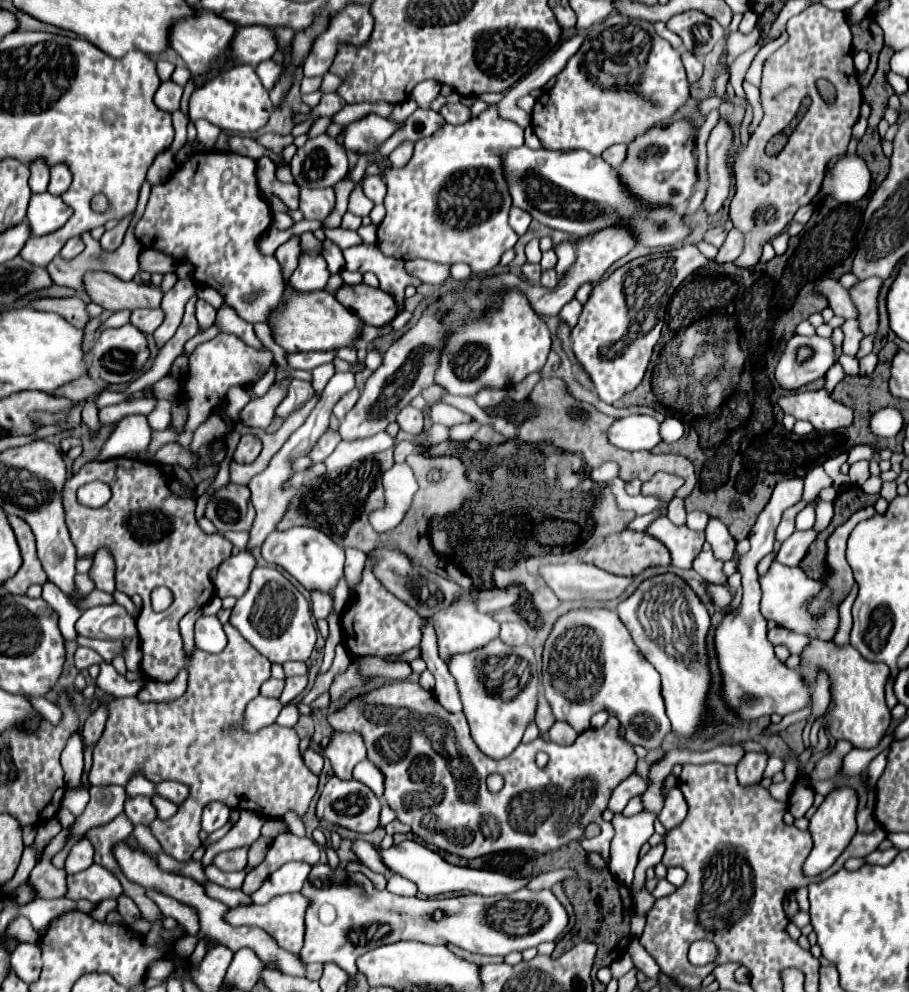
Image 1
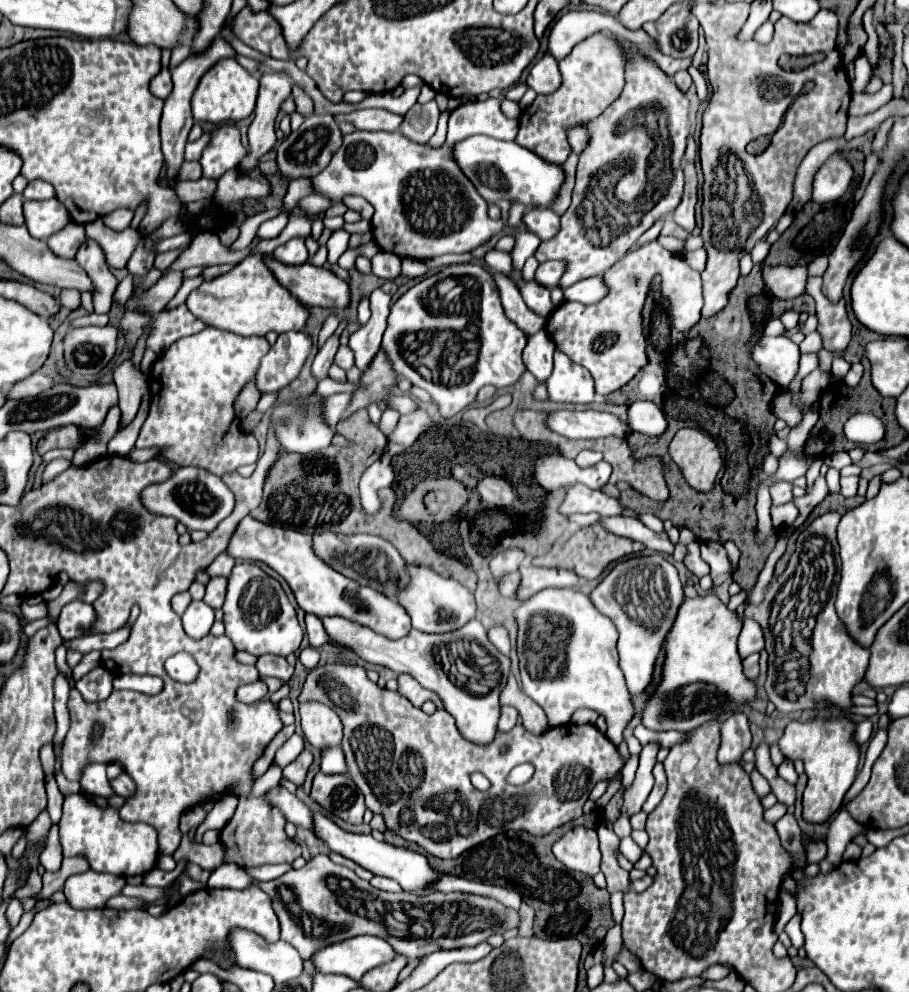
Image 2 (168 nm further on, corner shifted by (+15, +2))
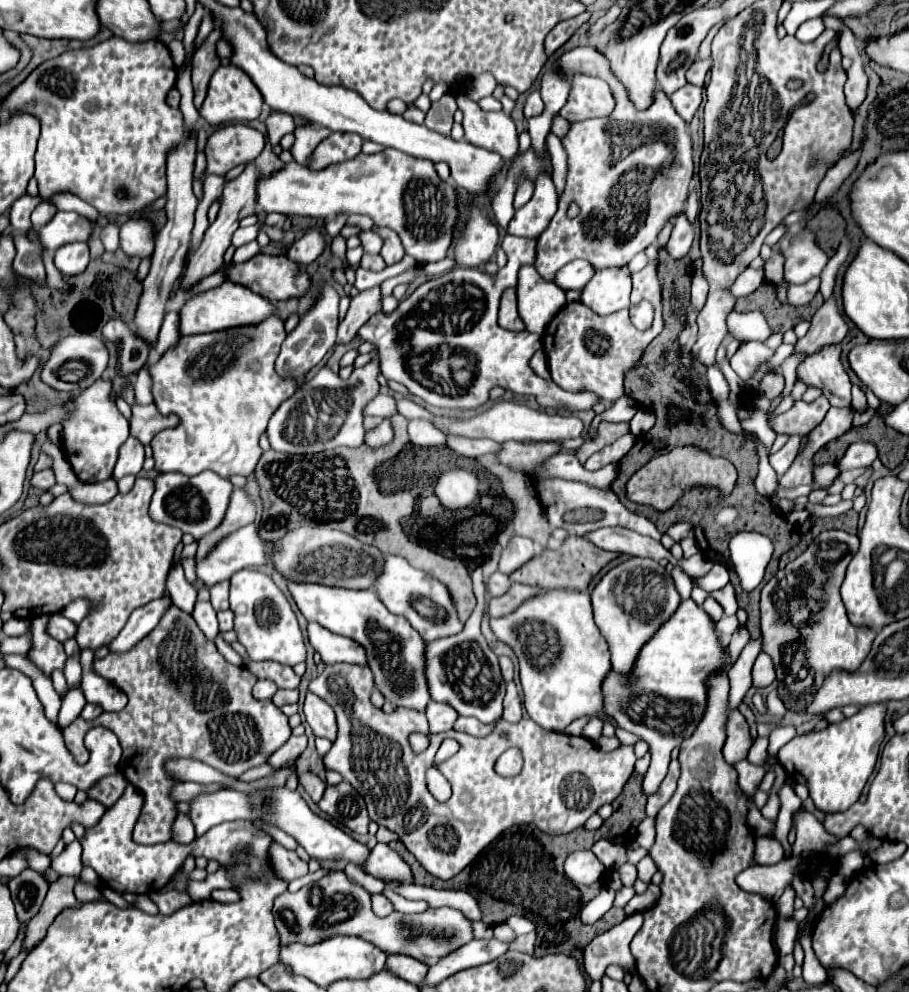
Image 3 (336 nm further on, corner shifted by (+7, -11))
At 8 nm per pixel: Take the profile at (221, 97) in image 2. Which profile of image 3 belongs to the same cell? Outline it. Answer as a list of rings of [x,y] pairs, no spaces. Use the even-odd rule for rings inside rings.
[[[235,65],[229,67],[219,67],[209,83],[209,93],[199,109],[199,115],[213,127],[231,123],[231,121],[253,121],[261,115],[261,107],[263,107],[263,97],[259,93],[259,89],[253,85],[251,77],[241,71]]]

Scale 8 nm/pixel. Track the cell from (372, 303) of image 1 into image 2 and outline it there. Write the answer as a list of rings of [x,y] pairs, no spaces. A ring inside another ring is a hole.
[[[265,256],[271,272],[277,276],[283,288],[287,288],[297,300],[311,306],[325,306],[331,310],[349,304],[349,286],[323,266],[305,262],[301,266],[287,266],[275,262],[273,256]]]

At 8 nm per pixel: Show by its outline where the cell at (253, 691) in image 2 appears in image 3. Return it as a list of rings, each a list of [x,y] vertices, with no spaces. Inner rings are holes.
[[[259,679],[259,681],[255,683],[255,687],[253,687],[253,697],[255,697],[257,701],[269,701],[269,699],[275,695],[275,691],[277,691],[277,685],[275,685],[273,681],[263,681],[263,679]]]

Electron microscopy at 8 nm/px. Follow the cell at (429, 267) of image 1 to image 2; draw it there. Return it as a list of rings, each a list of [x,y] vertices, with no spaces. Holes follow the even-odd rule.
[[[377,252],[371,258],[371,272],[383,280],[393,280],[401,274],[401,260],[389,252]]]

